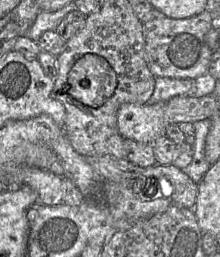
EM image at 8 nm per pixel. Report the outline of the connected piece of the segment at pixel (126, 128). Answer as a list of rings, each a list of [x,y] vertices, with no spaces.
[[[166,102],[137,105],[123,104],[117,113],[118,131],[124,139],[152,144],[164,136],[168,123],[165,120]]]

